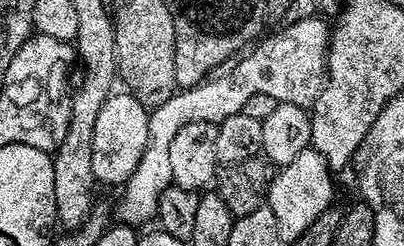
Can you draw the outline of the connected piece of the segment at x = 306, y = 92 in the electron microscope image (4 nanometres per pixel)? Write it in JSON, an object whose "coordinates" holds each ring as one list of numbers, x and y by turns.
{"coordinates":[[307,16,304,20,292,19,284,23,280,32,272,36,264,35,246,55,239,58,244,60,236,59,226,70,212,75,201,84,194,84,192,88,176,91,174,96,161,102,161,106,150,109,148,144,140,164,121,188,123,197,119,200,118,219,122,223,140,226,146,220,156,219,161,194,173,184,173,166,169,166,169,142,173,142,173,134,177,134,181,126,189,122,218,125,220,120,241,112,253,94,269,94,281,104,314,105,315,99,325,87,329,43,328,21,318,19]]}

